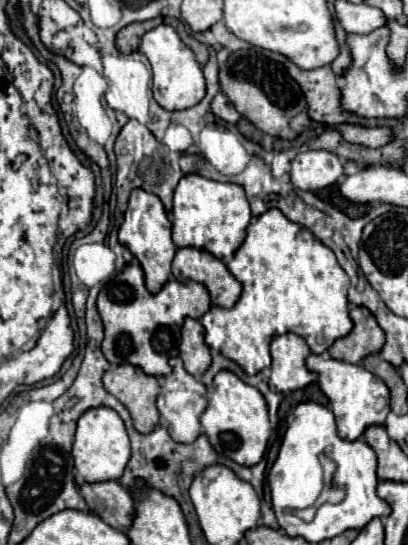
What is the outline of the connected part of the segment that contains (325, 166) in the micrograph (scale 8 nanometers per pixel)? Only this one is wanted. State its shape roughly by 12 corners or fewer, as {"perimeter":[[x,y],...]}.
{"perimeter":[[302,151],[292,161],[292,183],[320,191],[342,177],[334,153]]}

